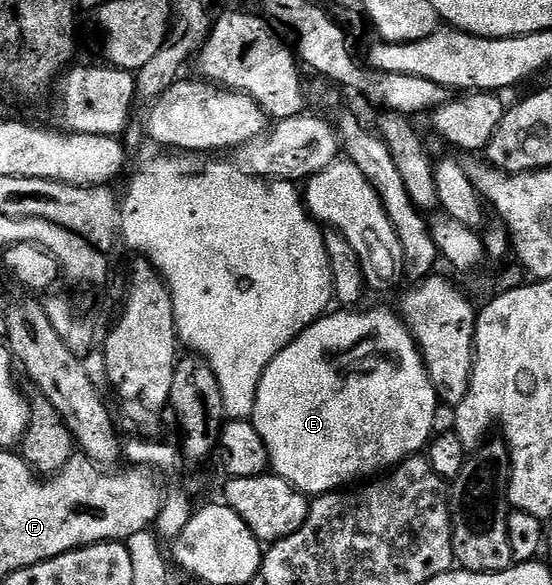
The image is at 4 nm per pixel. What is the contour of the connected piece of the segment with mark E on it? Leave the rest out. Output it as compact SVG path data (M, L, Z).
M361 307L356 311L337 311L341 313L330 312L326 316L317 318L290 345L283 347L283 351L279 351L275 359L271 359L271 363L263 371L257 388L251 420L259 431L259 435L263 435L263 443L267 443L267 455L272 472L306 495L335 493L352 486L349 484L359 480L360 477L376 478L400 465L406 457L420 454L435 433L433 424L437 421L437 409L439 410L437 392L431 383L429 372L425 370L425 360L422 359L421 352L417 350L415 339L409 334L409 328L394 310L392 313L389 309L365 308Z

